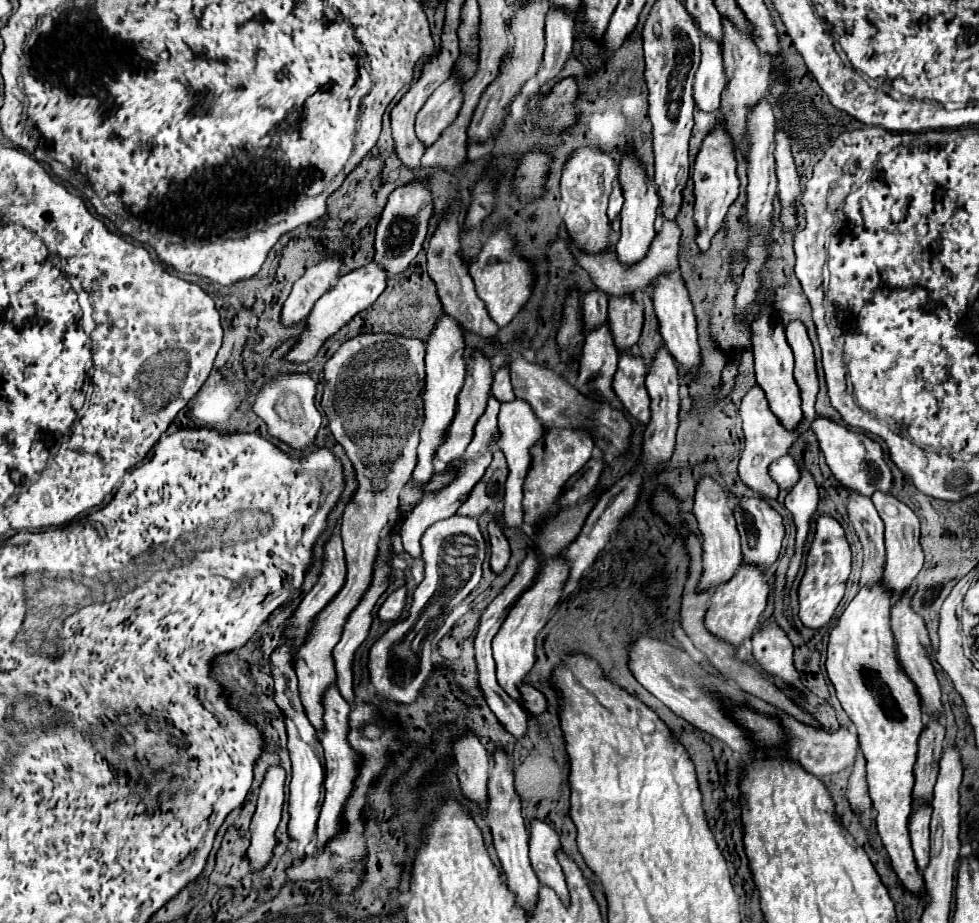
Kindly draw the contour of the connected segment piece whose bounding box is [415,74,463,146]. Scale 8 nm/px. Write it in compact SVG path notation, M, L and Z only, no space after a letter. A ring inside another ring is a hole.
M449 76L425 102L415 120L417 138L429 146L437 140L437 136L457 118L457 112L463 104L463 80L457 76Z

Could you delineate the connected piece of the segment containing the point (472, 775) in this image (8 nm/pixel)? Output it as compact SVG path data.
M467 734L455 744L455 758L457 758L457 778L461 782L461 792L467 800L481 806L483 816L487 814L489 802L489 760L483 744Z

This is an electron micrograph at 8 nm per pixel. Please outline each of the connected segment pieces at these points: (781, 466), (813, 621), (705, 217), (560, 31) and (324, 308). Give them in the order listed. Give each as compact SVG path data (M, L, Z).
M781 456L769 466L769 476L779 484L779 488L791 490L799 480L799 468L795 466L795 460L791 456Z
M821 516L817 520L815 538L807 556L807 568L799 584L799 620L807 628L821 628L831 620L835 608L839 606L845 594L845 582L849 570L851 570L851 550L845 540L841 524L831 516Z
M723 122L703 140L701 150L695 160L695 208L693 208L693 220L697 226L697 246L701 252L705 252L711 246L713 236L719 232L723 218L727 214L727 208L733 204L733 200L739 194L739 178L735 174L735 156L733 156L735 144L729 140L729 134L725 132Z
M549 10L545 20L545 54L543 66L537 72L539 86L543 88L551 78L555 78L573 58L573 36L575 36L575 22L567 18L563 12Z
M371 262L363 268L357 268L345 276L341 276L341 280L337 280L337 284L333 286L333 292L321 296L321 300L317 300L317 304L313 306L313 312L307 316L307 330L303 332L301 340L297 342L297 348L293 348L293 354L289 354L287 358L289 360L295 360L295 362L307 362L311 360L317 350L321 348L321 344L331 336L335 334L341 326L345 326L357 312L361 310L367 310L377 298L379 294L387 288L387 272L383 266L379 266L377 262Z

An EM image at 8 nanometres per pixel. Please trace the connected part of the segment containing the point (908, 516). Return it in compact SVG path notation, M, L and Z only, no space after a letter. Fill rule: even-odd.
M875 492L871 496L883 524L885 524L885 548L887 548L887 562L885 562L885 584L893 590L893 596L899 596L899 592L903 592L905 588L909 588L921 566L923 566L923 550L919 544L919 518L915 516L915 512L903 504L901 500L897 500L895 496L891 496L889 492Z

